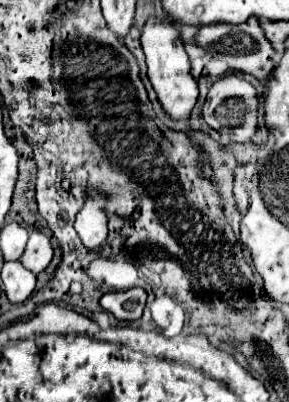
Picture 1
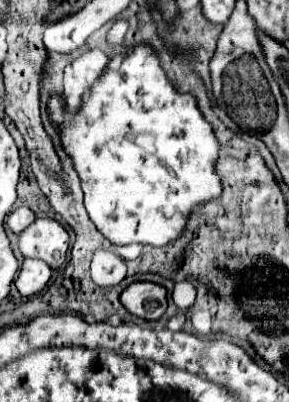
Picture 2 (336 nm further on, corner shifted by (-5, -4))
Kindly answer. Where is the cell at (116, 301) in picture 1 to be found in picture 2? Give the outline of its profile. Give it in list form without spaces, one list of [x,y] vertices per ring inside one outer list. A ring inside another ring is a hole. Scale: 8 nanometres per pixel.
[[[134,282],[122,294],[120,302],[134,314],[148,322],[160,320],[166,312],[166,288],[154,282]]]

